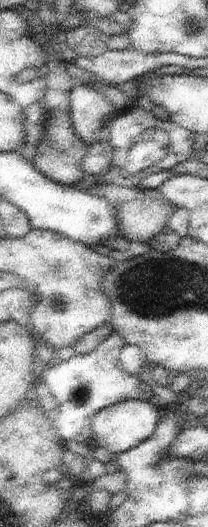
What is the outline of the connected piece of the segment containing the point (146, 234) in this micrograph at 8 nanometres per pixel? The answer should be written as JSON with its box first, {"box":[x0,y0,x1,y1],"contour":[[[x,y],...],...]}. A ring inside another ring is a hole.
{"box":[117,197,178,244],"contour":[[[164,197],[137,199],[117,205],[119,220],[123,228],[123,238],[151,244],[151,240],[169,224],[171,216],[178,209],[173,202]]]}

